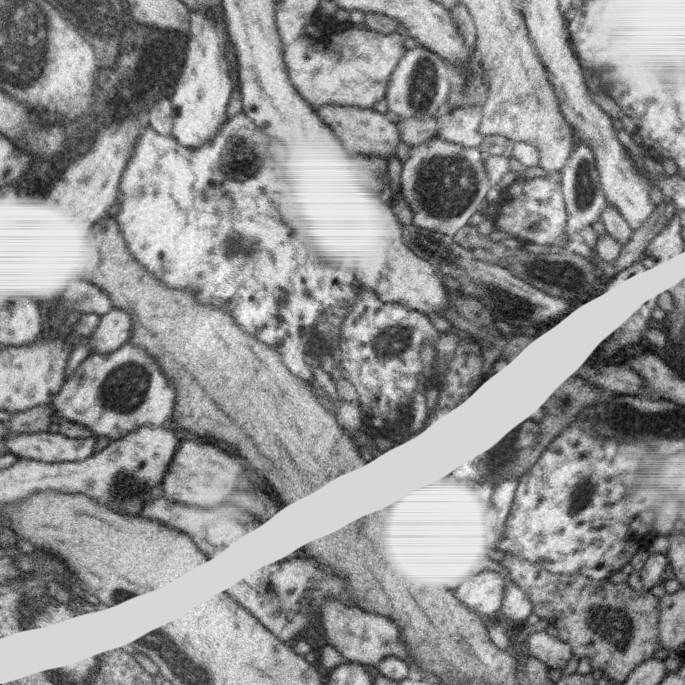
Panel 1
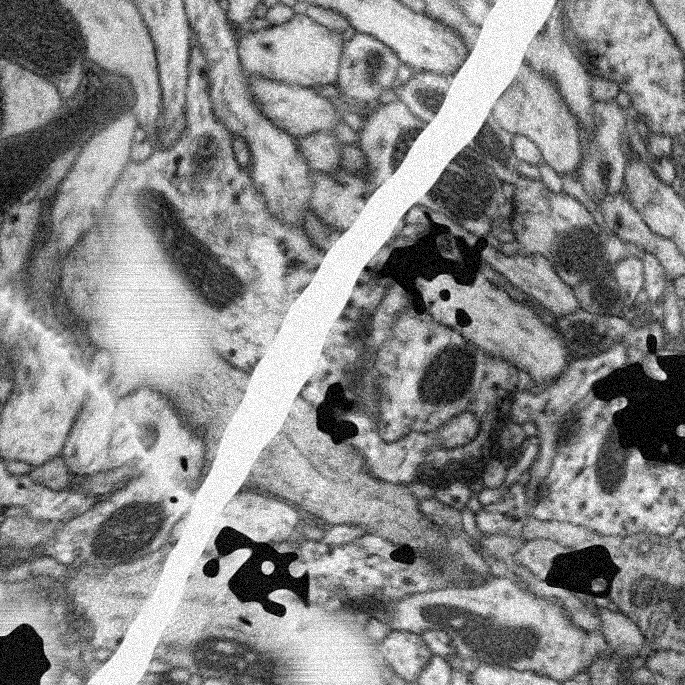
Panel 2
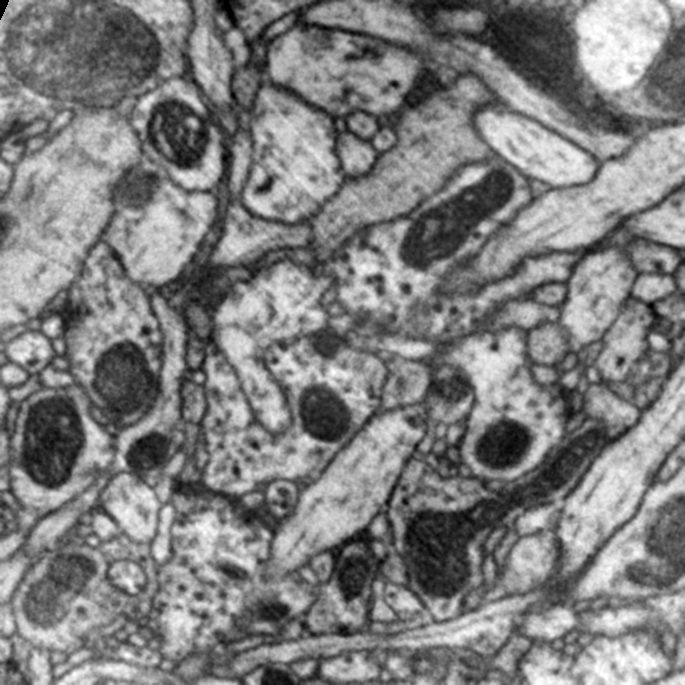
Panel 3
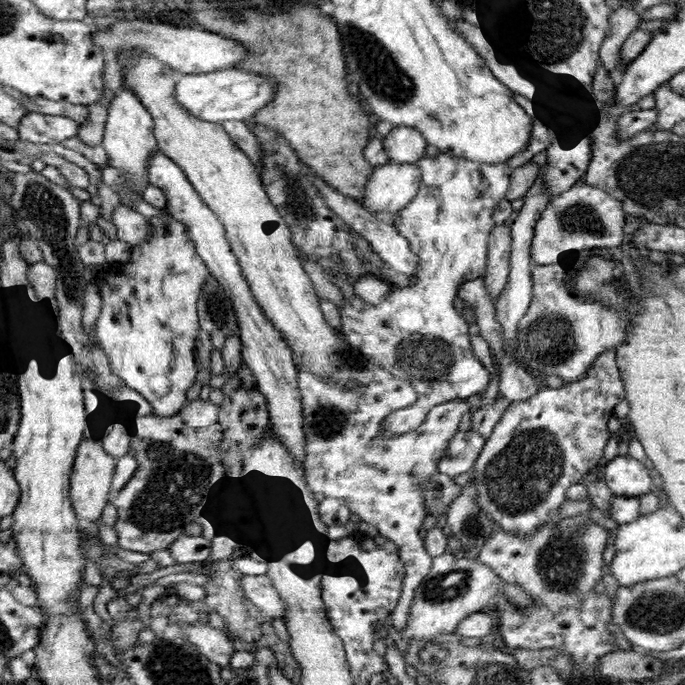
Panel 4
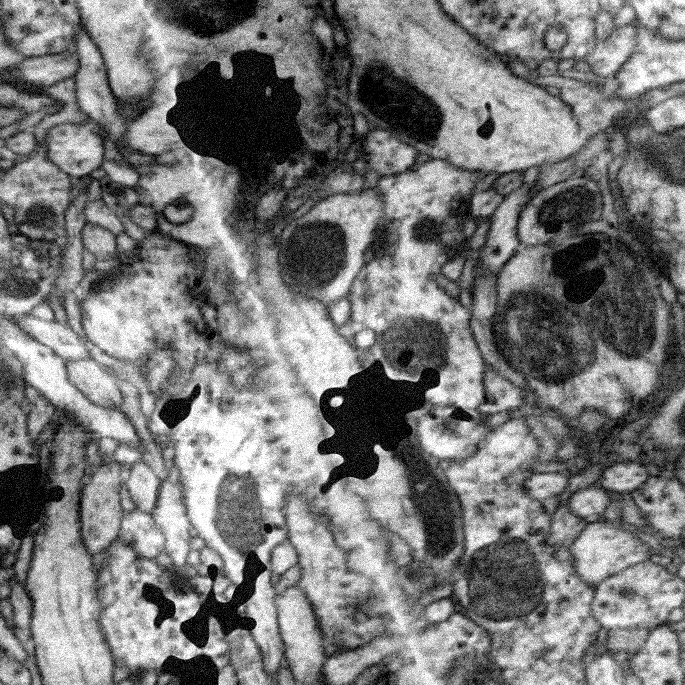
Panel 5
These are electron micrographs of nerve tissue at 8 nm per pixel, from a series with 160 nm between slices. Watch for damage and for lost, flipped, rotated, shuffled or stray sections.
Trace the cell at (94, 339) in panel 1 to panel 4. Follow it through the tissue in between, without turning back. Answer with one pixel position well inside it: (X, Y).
(392, 187)

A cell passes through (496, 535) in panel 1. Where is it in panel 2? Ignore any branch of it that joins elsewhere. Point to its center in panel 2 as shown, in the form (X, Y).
(546, 410)

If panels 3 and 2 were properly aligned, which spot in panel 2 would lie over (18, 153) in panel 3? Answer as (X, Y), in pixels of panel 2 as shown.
(189, 679)

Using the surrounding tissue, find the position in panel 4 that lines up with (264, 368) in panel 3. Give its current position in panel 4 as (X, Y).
(408, 400)

